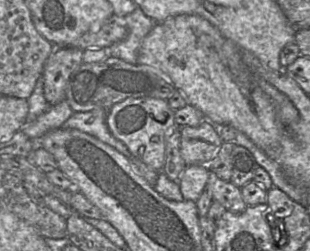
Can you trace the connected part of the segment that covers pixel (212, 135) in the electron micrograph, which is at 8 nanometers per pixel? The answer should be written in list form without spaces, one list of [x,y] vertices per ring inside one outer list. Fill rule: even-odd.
[[[209,120],[198,126],[181,127],[180,152],[186,166],[200,164],[208,167],[222,143],[214,123]]]

